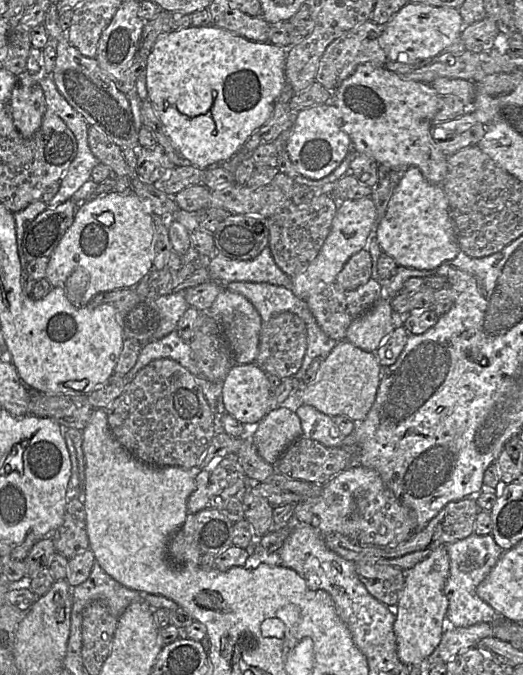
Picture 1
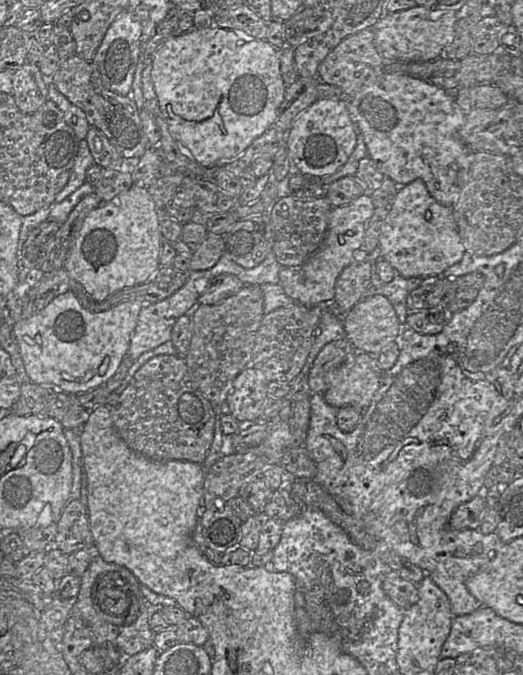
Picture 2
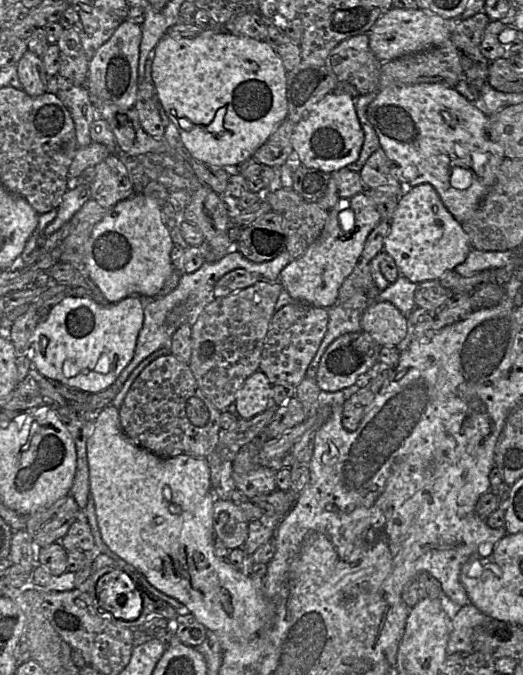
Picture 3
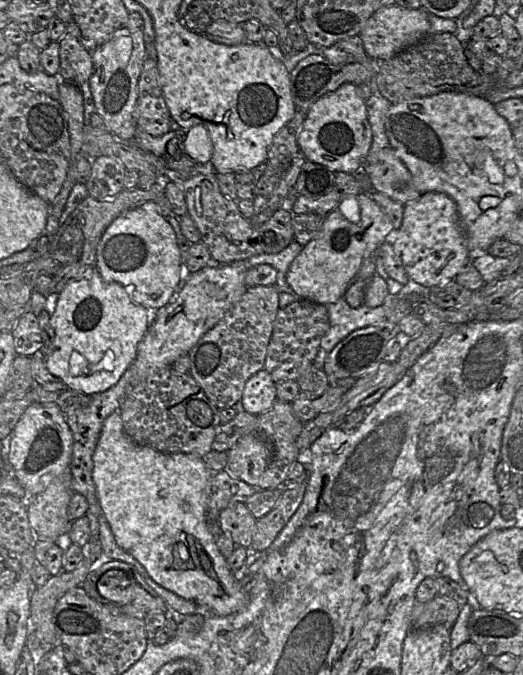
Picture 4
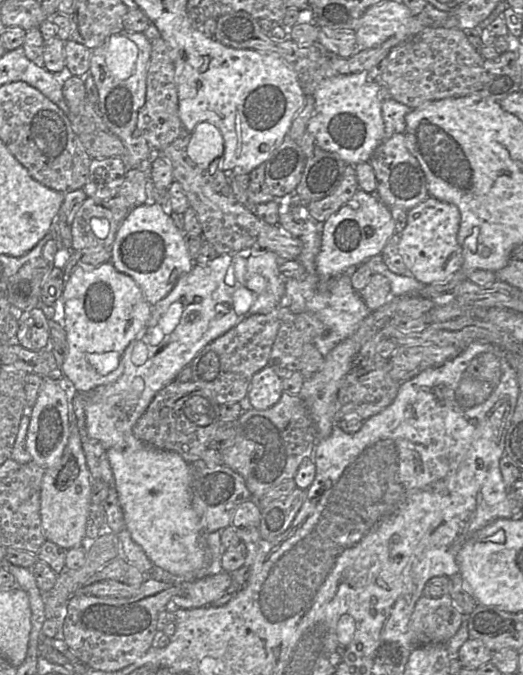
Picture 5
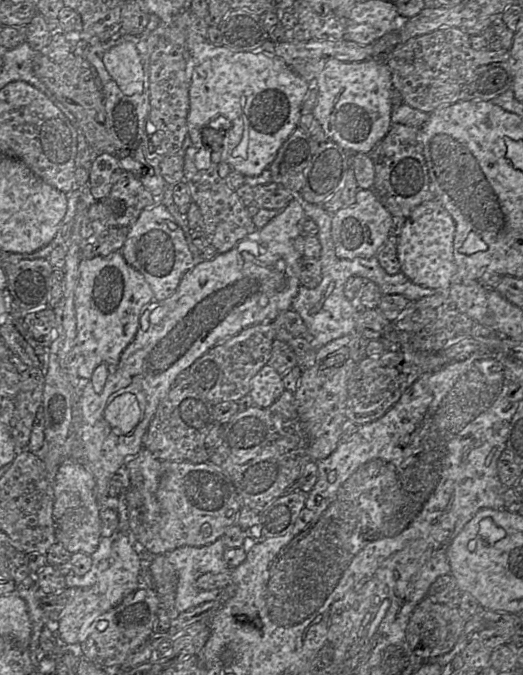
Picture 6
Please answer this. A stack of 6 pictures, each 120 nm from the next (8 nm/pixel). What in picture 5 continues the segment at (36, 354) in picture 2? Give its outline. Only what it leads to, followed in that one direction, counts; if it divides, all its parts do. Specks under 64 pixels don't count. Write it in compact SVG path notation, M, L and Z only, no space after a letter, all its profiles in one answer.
M111 261L99 266L75 265L64 284L64 330L68 353L61 365L77 392L116 381L123 372L122 354L145 327L151 305L132 277L121 273Z

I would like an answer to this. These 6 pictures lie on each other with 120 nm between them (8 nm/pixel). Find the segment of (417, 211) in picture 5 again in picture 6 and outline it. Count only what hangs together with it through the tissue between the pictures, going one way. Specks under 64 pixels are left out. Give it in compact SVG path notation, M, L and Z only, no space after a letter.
M436 197L418 205L406 219L399 235L398 258L403 272L409 279L419 285L436 290L449 290L451 279L457 272L454 258L454 236L456 223Z

